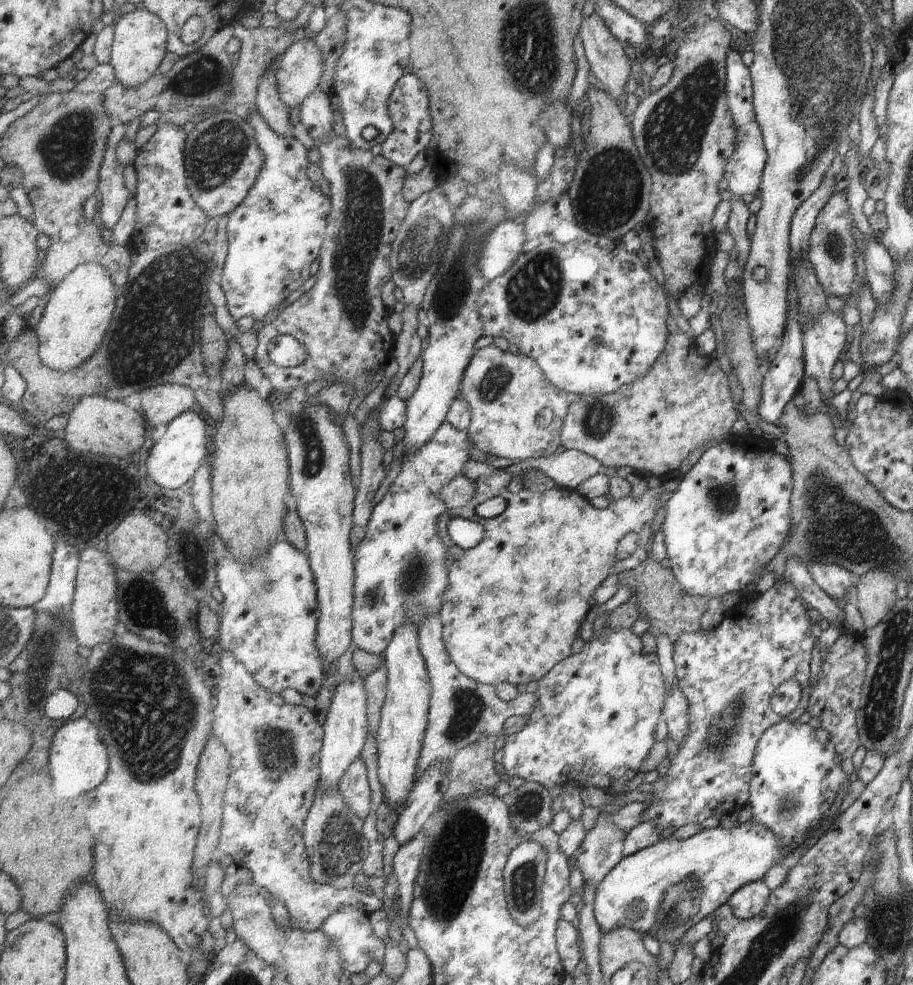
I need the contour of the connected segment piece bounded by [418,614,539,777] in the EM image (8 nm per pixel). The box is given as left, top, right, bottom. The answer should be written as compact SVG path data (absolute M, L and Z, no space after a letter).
M441 615L429 616L419 627L420 650L427 662L433 694L429 711L428 731L425 733L424 750L421 751L420 774L425 774L433 764L451 762L460 750L477 742L481 736L495 736L504 730L504 724L512 716L528 716L539 704L537 692L521 693L515 700L504 701L497 696L497 688L491 684L469 678L453 662L444 640L444 624Z

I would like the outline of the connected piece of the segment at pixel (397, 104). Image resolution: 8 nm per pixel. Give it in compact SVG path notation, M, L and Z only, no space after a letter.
M407 71L397 83L396 90L393 91L392 102L389 103L389 112L395 124L393 134L382 144L382 155L395 162L402 168L407 168L415 156L429 149L433 140L433 118L431 116L431 104L429 92L425 90L425 85L421 78Z

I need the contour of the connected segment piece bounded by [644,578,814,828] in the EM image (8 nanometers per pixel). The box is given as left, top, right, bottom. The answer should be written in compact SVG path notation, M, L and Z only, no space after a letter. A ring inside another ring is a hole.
M782 578L777 580L775 586L771 586L767 591L759 593L757 598L748 604L744 609L732 609L728 610L725 616L721 619L721 622L717 625L715 630L699 630L693 634L685 634L681 636L676 643L674 643L675 650L675 664L677 664L677 676L679 676L679 688L681 692L685 694L689 704L689 736L685 736L685 742L683 746L678 750L677 756L673 757L670 761L670 767L666 775L657 779L654 782L653 796L655 800L648 804L649 810L645 812L644 822L655 822L657 826L663 826L663 828L681 828L685 824L701 824L705 818L709 816L722 816L731 812L731 810L737 810L741 806L748 804L749 798L749 784L751 783L752 776L752 758L753 752L755 752L755 744L764 730L767 730L770 726L783 720L797 720L801 714L806 710L808 696L810 693L809 684L809 658L811 658L811 649L813 647L814 638L810 634L810 619L806 614L806 605L803 600L797 596L797 592L793 590L793 586L789 584L789 580ZM787 679L794 679L800 686L800 699L797 704L797 708L788 714L785 718L781 718L778 714L775 714L769 706L769 698L773 694L773 690Z

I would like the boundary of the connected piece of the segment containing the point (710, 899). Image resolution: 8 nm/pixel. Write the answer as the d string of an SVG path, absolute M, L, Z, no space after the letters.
M746 821L729 829L714 827L703 829L687 839L665 838L655 846L625 856L597 888L595 913L602 934L609 934L617 928L630 928L641 936L655 938L659 944L675 944L700 920L711 917L717 908L724 906L735 891L741 887L761 881L765 872L779 862L793 849L779 848L779 838L769 828Z

